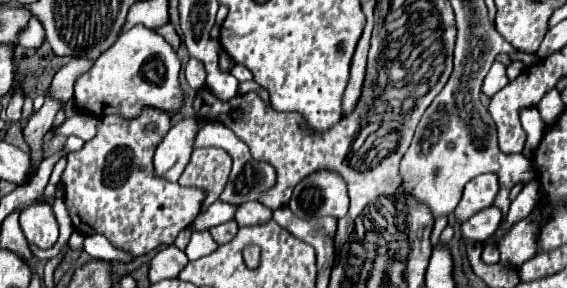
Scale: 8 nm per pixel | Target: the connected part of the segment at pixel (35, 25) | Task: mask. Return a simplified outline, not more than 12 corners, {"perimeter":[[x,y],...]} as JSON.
{"perimeter":[[34,19],[20,31],[20,45],[40,47],[42,23]]}

